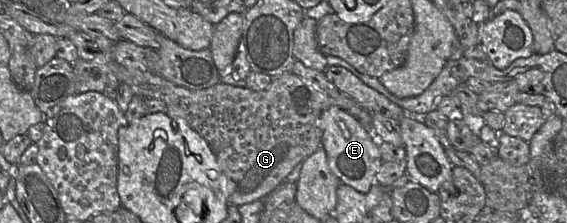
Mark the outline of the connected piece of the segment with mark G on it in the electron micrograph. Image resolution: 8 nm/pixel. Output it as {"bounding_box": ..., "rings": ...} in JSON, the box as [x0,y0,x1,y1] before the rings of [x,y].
{"bounding_box":[73,59,373,206],"rings":[[[78,59],[73,69],[77,93],[104,92],[108,80],[116,78],[129,85],[134,94],[165,102],[169,116],[184,119],[207,142],[229,183],[229,203],[235,206],[263,200],[287,179],[296,165],[321,146],[318,119],[329,107],[341,107],[373,133],[371,112],[350,96],[342,93],[331,97],[291,72],[272,77],[267,89],[253,91],[222,82],[207,89],[188,89],[150,71],[128,68],[114,60]]]}

